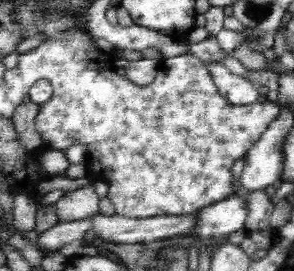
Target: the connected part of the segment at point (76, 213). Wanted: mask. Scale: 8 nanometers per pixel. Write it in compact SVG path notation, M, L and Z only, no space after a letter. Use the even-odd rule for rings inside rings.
M93 185L64 192L55 204L58 222L85 220L98 214L99 200Z

